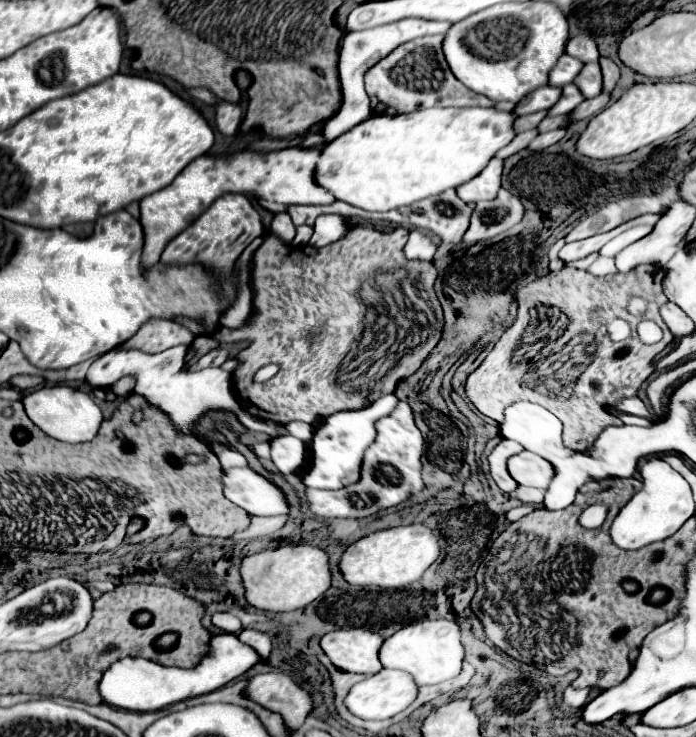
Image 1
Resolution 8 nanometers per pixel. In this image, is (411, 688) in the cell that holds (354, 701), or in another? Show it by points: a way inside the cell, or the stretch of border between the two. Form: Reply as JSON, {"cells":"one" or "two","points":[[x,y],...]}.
{"cells":"one","points":[[358,704]]}

